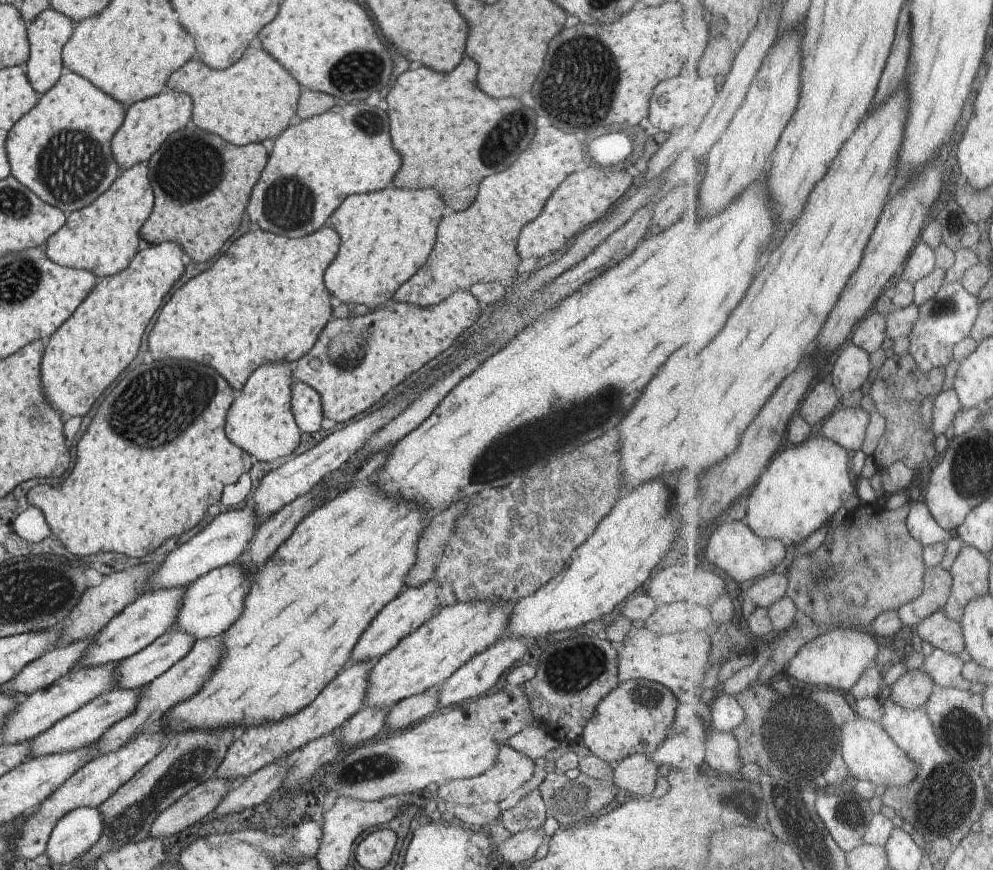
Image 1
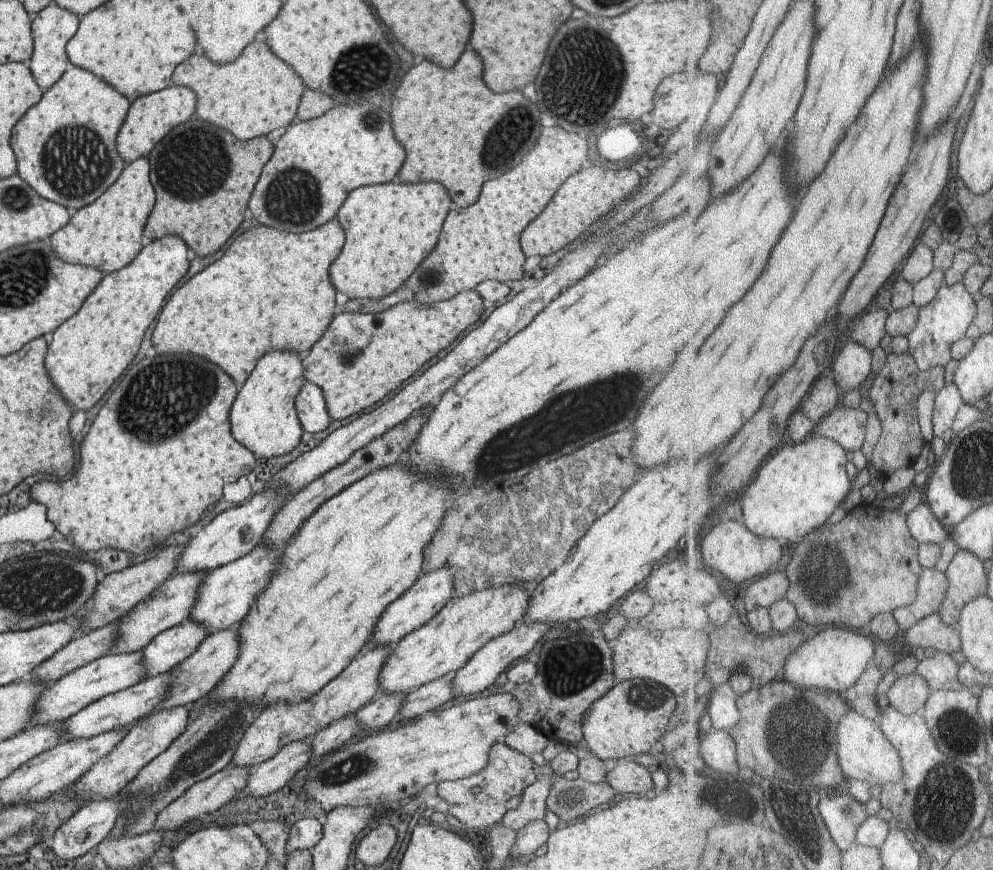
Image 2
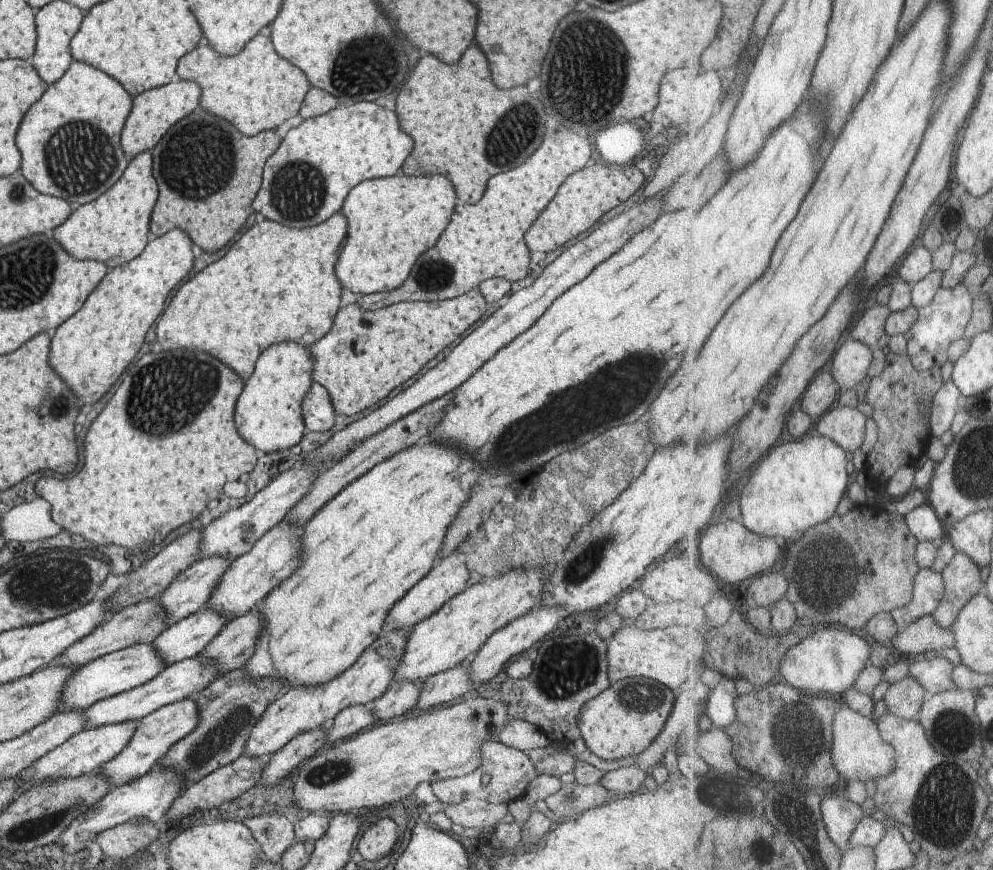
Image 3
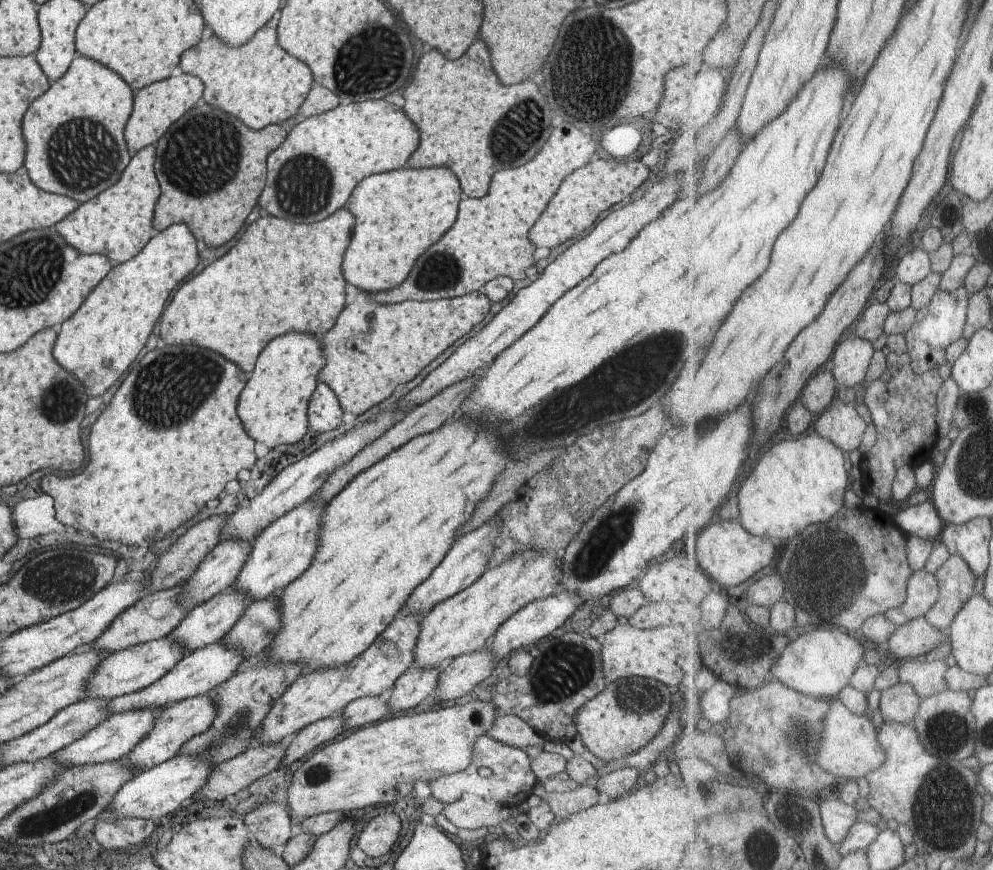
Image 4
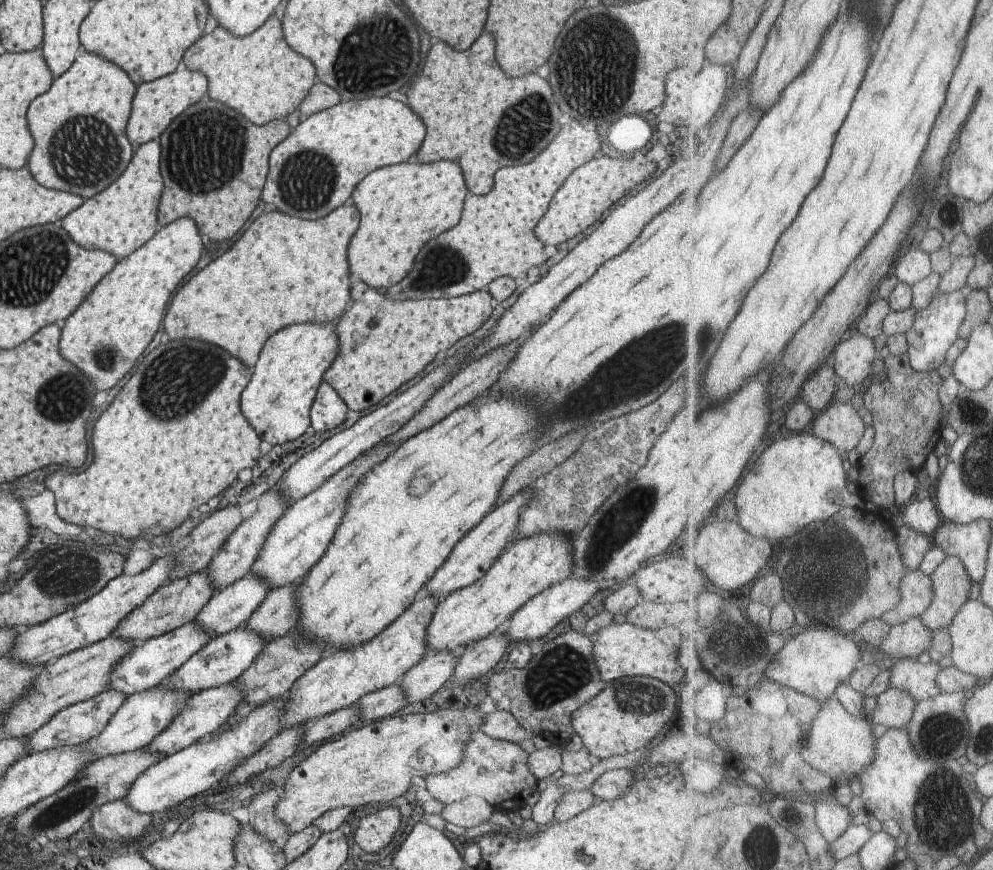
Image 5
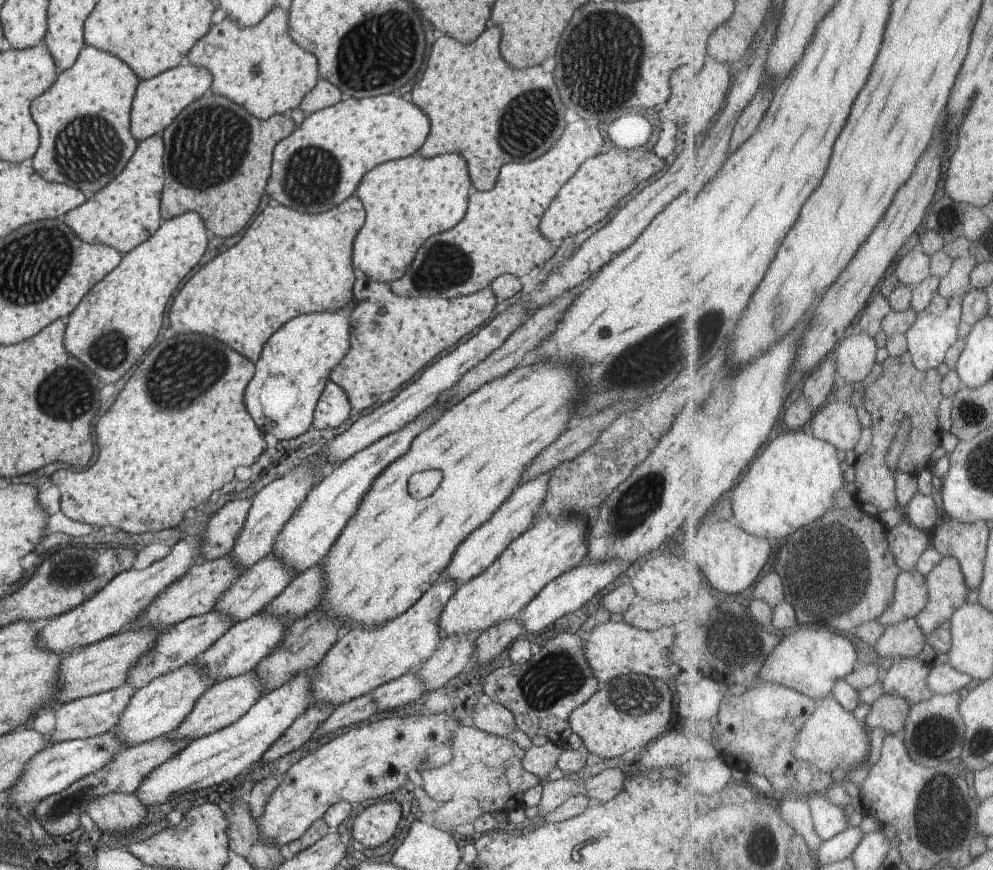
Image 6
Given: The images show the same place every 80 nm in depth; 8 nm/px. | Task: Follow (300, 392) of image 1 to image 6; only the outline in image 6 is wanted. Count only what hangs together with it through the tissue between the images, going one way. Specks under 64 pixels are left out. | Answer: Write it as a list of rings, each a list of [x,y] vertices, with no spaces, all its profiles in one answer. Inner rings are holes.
[[[327,380],[312,414],[312,427],[317,430],[334,429],[347,420],[351,410],[345,393]]]

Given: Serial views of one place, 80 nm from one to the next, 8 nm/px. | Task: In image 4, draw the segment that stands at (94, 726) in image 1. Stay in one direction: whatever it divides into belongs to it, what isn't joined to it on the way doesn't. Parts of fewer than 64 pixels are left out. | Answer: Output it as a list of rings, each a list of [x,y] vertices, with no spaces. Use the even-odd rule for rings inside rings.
[[[219,642],[208,644],[202,649],[183,655],[160,679],[155,680],[148,687],[109,699],[106,702],[106,716],[110,717],[115,713],[133,711],[134,709],[162,708],[187,697],[205,695],[214,686],[227,680],[243,660],[245,659],[240,656],[238,651],[232,651]]]

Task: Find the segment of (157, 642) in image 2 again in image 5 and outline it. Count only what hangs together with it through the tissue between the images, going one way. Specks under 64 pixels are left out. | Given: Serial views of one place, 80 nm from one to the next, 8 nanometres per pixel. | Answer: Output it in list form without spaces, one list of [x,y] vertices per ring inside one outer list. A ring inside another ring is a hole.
[[[250,572],[246,576],[237,579],[233,584],[223,587],[215,591],[196,612],[194,623],[201,631],[209,637],[218,637],[228,632],[231,632],[237,627],[241,627],[248,616],[253,612],[253,609],[263,600],[267,591],[271,588],[264,582],[264,579],[259,579]]]

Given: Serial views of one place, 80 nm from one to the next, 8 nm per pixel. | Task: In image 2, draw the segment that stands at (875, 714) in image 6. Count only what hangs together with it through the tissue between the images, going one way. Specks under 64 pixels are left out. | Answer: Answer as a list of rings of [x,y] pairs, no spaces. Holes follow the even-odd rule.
[[[915,672],[899,676],[887,692],[889,704],[902,713],[912,715],[921,713],[934,693],[931,683],[923,675]]]

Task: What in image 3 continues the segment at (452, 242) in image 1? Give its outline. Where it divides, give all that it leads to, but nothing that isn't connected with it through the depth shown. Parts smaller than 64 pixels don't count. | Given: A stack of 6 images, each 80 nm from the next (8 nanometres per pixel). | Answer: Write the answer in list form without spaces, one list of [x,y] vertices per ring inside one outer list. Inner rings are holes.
[[[565,126],[547,130],[531,156],[528,156],[519,166],[493,175],[487,180],[483,194],[477,202],[469,204],[457,201],[447,226],[435,244],[418,256],[406,279],[397,288],[389,292],[362,295],[355,300],[354,304],[360,309],[374,311],[401,301],[433,302],[450,299],[471,289],[477,289],[478,284],[487,279],[505,279],[508,283],[521,280],[527,274],[530,254],[523,240],[524,232],[547,206],[563,180],[591,162],[589,156],[591,156],[592,148],[591,137],[587,142],[585,138],[579,138],[577,134],[567,130]]]

